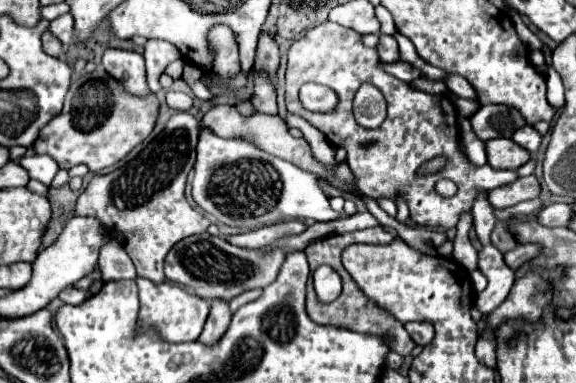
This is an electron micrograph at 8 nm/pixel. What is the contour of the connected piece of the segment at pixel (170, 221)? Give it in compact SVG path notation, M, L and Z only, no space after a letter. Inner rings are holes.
M177 111L169 119L165 131L133 161L109 175L95 175L77 201L75 215L95 217L111 231L125 233L125 249L137 269L137 275L153 283L165 281L163 261L169 249L189 235L205 233L211 225L211 221L195 211L185 199L185 181L195 165L199 127L199 121L191 113Z

